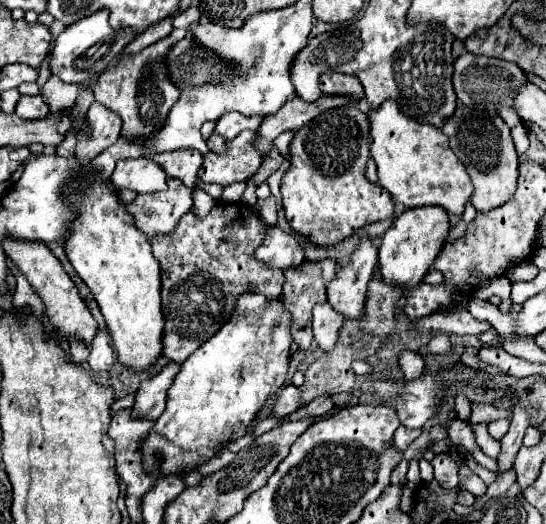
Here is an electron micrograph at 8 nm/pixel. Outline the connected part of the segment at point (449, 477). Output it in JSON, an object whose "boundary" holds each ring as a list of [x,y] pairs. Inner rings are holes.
{"boundary":[[[437,454],[431,464],[435,468],[435,480],[441,486],[445,486],[449,490],[457,490],[459,488],[459,474],[457,474],[459,466],[457,466],[457,462],[451,456]]]}

